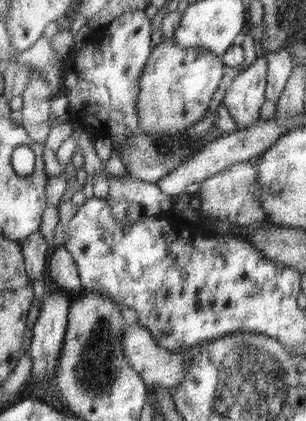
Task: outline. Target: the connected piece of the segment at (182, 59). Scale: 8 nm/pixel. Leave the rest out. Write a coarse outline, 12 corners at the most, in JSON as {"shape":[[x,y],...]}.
{"shape":[[158,44],[140,75],[141,132],[204,118],[227,64]]}

